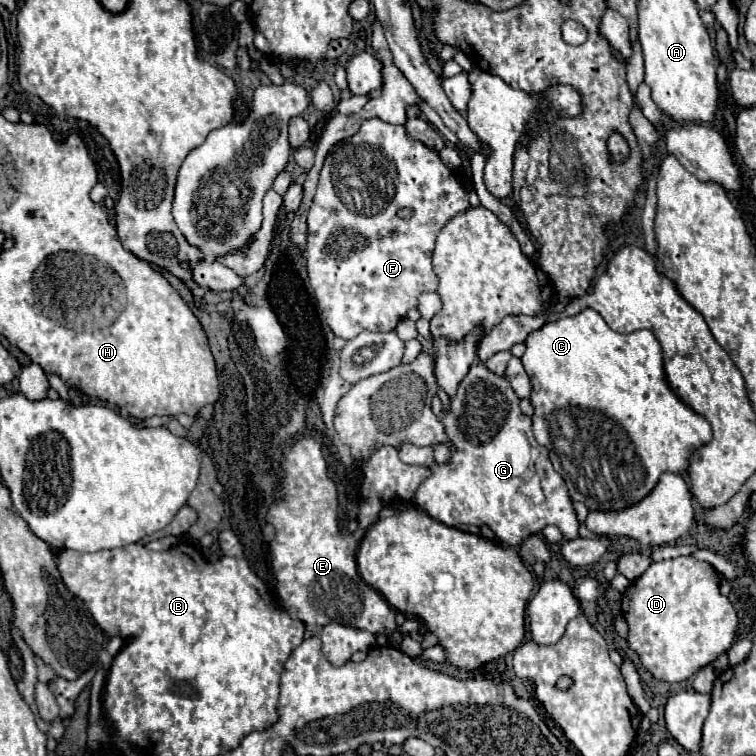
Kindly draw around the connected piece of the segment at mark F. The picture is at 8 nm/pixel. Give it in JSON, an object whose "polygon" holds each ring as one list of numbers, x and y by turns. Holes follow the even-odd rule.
{"polygon":[[367,119,355,135,335,143,319,173,317,193,307,215,309,235,305,247,307,273,315,290,315,301,333,333,351,339,363,329,391,331,411,307,417,307,417,297,421,293,437,291,439,277,435,277,431,265,437,235,453,215,467,207,465,189,441,163,437,151,409,139,403,125],[401,207,411,207,413,217,399,219,397,209]]}

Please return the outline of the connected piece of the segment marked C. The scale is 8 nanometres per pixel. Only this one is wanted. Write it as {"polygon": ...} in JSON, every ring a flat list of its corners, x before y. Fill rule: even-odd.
{"polygon":[[585,309,573,317,563,317,531,331,525,347,521,361,533,387,533,433,539,445,549,449,549,459,555,471,563,475,571,501,581,501,589,509,599,511,629,507,655,487,663,471,685,473,691,451,711,439,709,423,669,389,663,373,661,345,647,329,617,333,597,311],[563,411,569,411,569,417,557,419,557,413]]}

